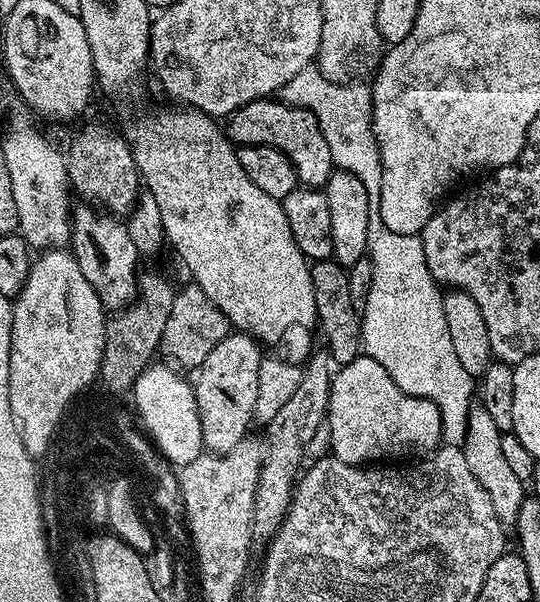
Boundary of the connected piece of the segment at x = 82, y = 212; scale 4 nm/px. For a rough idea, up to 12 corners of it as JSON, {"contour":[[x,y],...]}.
{"contour":[[75,204],[68,249],[103,309],[138,296],[140,255],[117,216]]}

